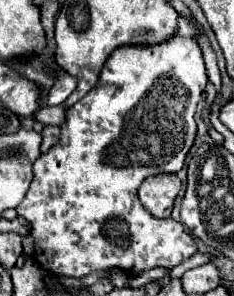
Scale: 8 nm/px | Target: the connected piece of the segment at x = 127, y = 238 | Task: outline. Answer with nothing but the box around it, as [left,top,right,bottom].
[16,34,208,278]

